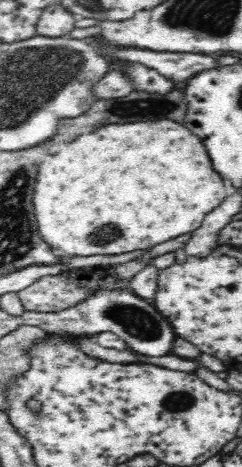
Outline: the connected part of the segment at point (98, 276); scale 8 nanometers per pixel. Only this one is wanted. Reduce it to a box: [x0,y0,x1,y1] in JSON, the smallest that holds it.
[17,239,183,312]

